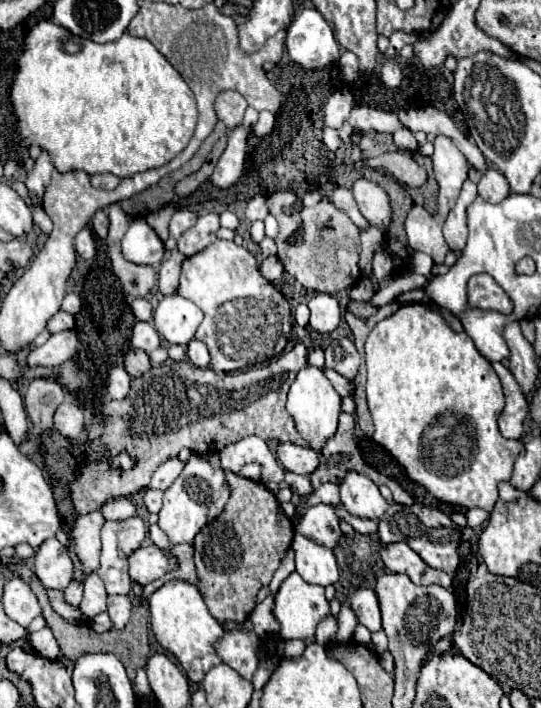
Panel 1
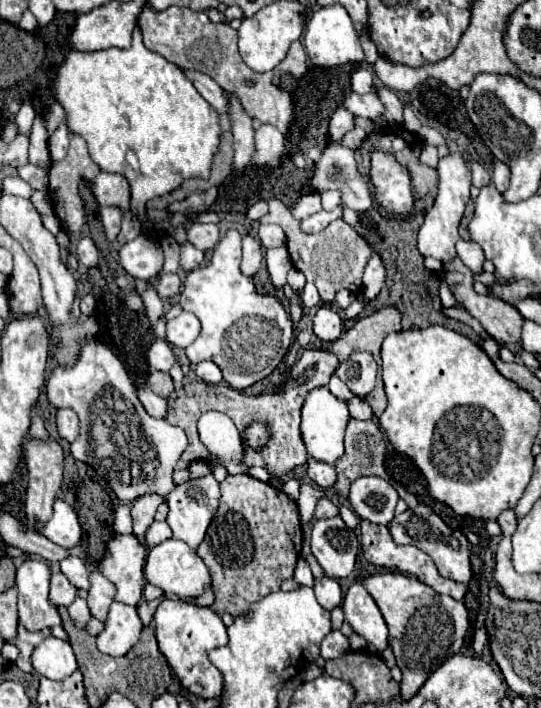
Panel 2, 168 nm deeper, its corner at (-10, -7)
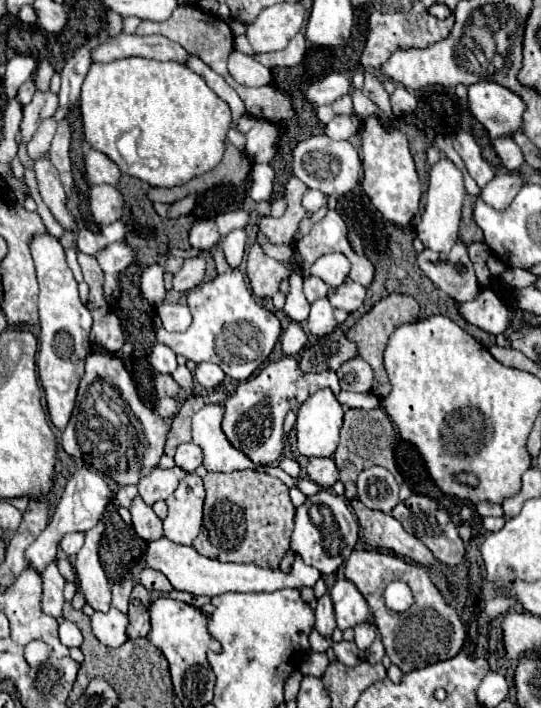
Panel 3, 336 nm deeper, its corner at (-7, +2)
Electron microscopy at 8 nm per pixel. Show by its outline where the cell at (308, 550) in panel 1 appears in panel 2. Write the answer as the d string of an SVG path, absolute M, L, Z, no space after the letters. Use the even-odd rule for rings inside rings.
M326 573L322 575L322 579L314 581L314 593L316 593L316 599L320 601L320 605L324 605L324 609L328 609L328 611L342 603L340 583Z

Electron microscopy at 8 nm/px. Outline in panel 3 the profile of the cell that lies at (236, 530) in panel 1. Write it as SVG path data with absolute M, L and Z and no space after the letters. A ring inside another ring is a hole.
M239 470L231 474L209 472L205 484L203 532L193 540L193 548L221 562L261 564L277 568L289 550L289 536L293 532L295 506L289 500L289 488L275 476L259 474L255 470Z

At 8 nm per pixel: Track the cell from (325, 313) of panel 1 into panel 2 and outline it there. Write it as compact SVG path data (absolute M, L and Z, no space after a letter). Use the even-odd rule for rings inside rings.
M320 307L314 315L314 333L324 343L336 341L344 331L342 317L332 307Z

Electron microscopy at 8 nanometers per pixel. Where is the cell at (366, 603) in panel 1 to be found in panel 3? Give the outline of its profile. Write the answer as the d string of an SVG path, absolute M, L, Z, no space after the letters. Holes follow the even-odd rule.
M337 580L337 584L329 590L333 610L335 610L335 620L339 630L347 630L361 620L369 618L369 606L365 598L359 594L353 582L349 580Z

